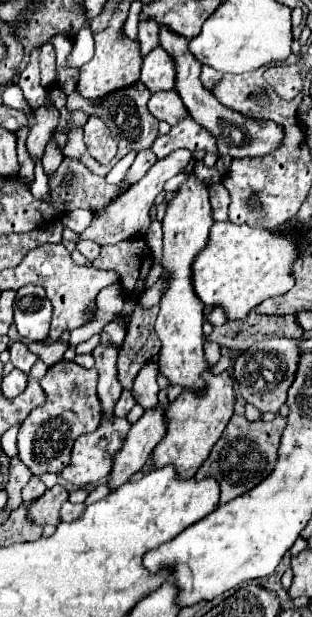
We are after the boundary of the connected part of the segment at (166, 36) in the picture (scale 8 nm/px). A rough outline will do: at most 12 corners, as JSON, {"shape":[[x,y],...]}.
{"shape":[[160,26],[174,90],[216,138],[220,158],[264,156],[282,126],[222,106],[202,86],[188,40]]}

